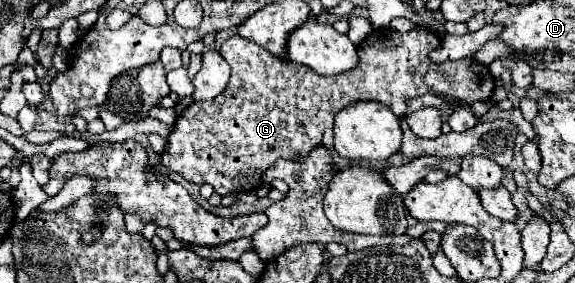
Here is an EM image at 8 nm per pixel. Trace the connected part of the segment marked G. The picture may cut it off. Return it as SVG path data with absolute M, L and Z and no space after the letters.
M414 27L412 31L396 37L396 31L386 29L374 29L368 39L360 45L360 63L358 67L334 75L334 77L320 77L312 69L304 65L296 65L288 59L274 57L272 53L260 49L256 43L244 39L244 37L230 37L222 43L220 55L226 59L226 63L232 67L230 83L212 101L196 101L188 109L184 109L174 125L174 131L168 137L168 145L162 153L162 165L186 181L192 183L210 183L216 193L228 195L236 189L254 189L260 183L260 177L264 171L276 161L276 159L290 159L300 161L308 157L308 153L322 143L322 133L326 127L334 125L334 115L350 105L352 101L380 101L398 117L404 117L406 113L406 101L412 97L420 97L426 93L444 93L458 99L464 99L466 103L476 101L490 101L494 91L494 77L490 75L488 67L482 63L476 63L476 59L460 59L450 63L432 63L428 59L430 49L436 49L442 43L440 35L434 31L428 31L426 27Z

